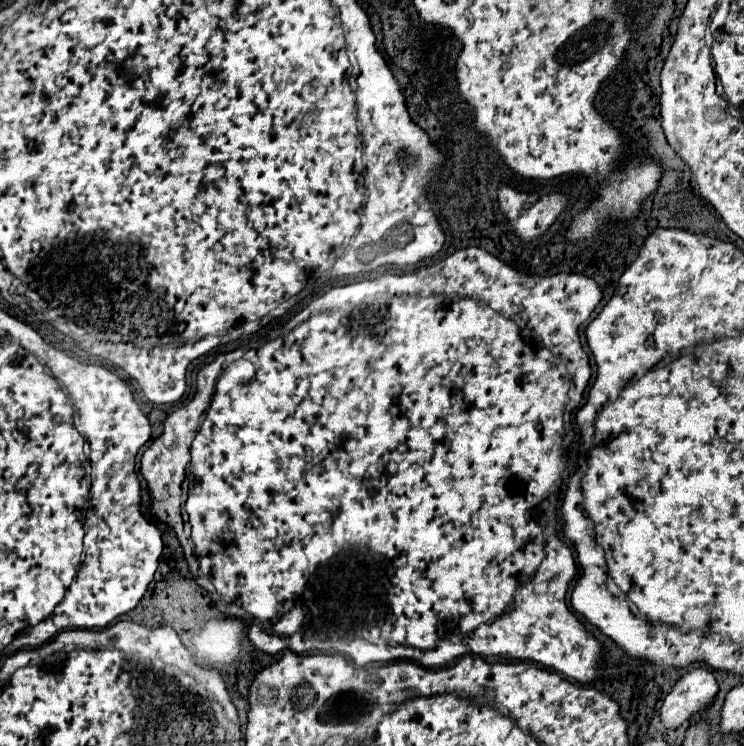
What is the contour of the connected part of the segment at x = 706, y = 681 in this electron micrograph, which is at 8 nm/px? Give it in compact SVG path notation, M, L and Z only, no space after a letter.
M707 666L687 670L663 700L661 720L665 728L677 728L685 720L693 720L699 710L713 702L717 690L715 676Z

